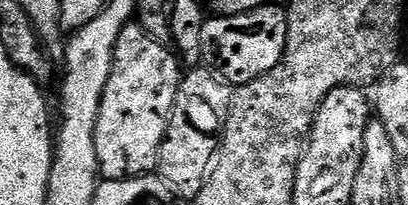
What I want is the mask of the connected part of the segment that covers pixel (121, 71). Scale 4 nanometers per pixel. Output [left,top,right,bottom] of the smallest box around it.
[96,23,183,180]

